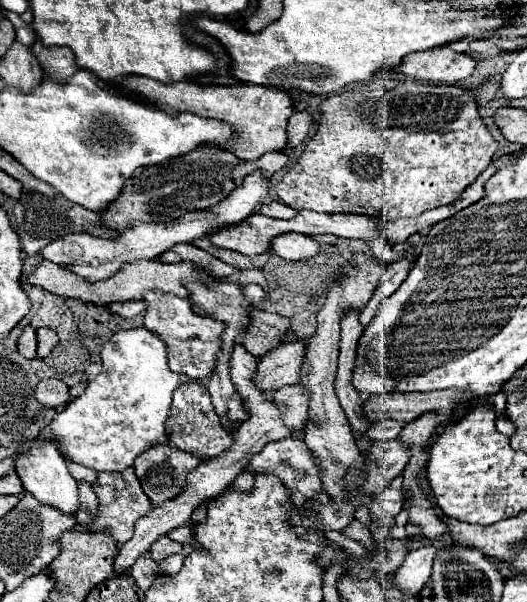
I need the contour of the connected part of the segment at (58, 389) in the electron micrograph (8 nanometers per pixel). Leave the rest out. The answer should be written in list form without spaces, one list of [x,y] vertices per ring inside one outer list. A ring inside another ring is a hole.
[[[44,379],[44,381],[40,381],[38,387],[36,387],[34,397],[36,397],[38,403],[42,403],[46,407],[62,407],[70,399],[66,383],[62,383],[60,379]]]

